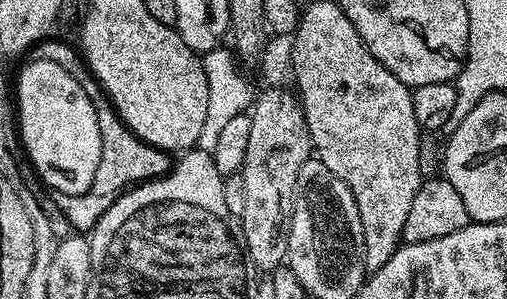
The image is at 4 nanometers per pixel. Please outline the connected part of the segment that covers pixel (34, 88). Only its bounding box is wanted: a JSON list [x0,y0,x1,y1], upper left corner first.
[16,61,101,196]

